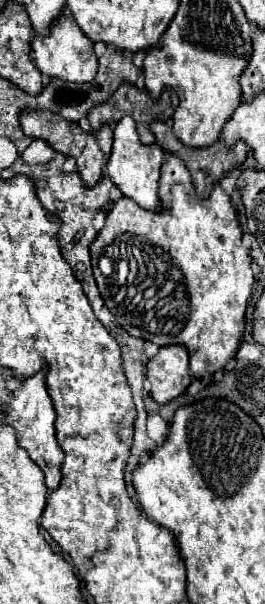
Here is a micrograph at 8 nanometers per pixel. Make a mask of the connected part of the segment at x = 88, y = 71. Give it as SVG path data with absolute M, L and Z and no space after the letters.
M61 16L53 24L53 30L49 36L45 36L45 38L35 36L33 38L29 58L41 70L41 74L45 74L47 78L83 84L83 82L91 82L97 74L97 58L93 52L93 42L89 42L85 38L85 34L81 34L79 26L67 16Z

